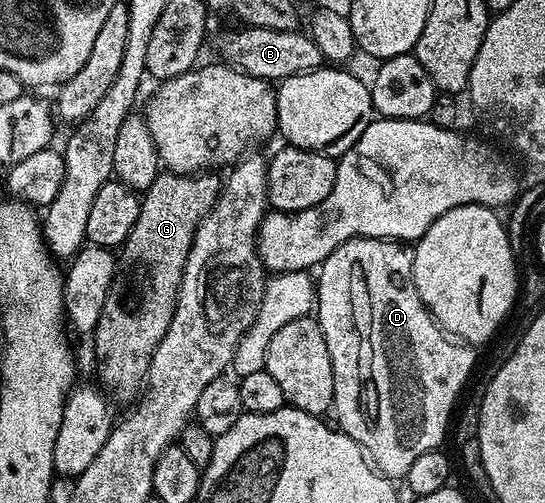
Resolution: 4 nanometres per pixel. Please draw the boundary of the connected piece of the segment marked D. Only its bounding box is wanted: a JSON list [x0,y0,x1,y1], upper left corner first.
[315,236,478,478]

